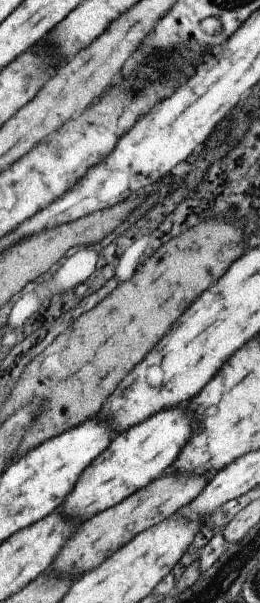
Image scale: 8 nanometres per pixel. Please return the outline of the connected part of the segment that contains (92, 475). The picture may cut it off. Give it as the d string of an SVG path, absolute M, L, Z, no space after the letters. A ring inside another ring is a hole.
M163 409L132 429L115 434L109 446L81 473L73 490L64 498L60 511L67 517L88 521L114 507L138 490L149 486L169 471L192 433L187 410Z

